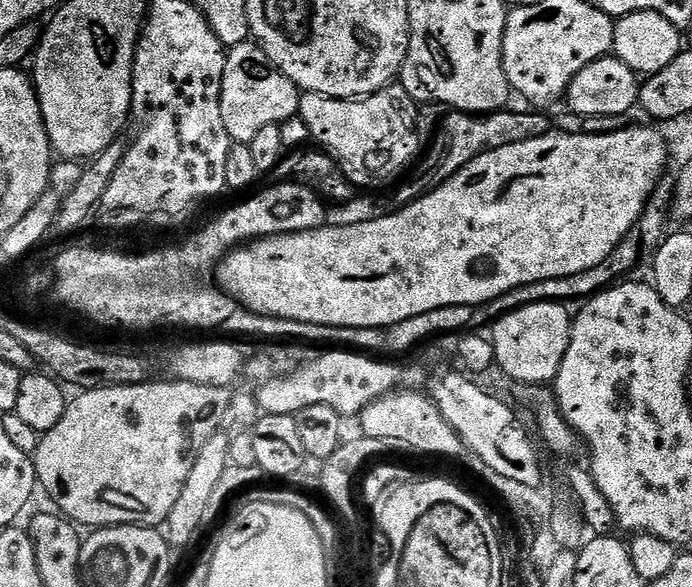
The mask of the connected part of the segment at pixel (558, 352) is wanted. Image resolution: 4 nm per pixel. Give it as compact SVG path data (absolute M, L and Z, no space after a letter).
M560 302L528 304L500 316L490 328L495 367L516 380L517 385L551 385L562 366L562 358L566 358L566 346L570 346L572 337L573 317L564 308L567 307Z

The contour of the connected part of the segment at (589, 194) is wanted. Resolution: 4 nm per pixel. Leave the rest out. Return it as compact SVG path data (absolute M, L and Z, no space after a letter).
M629 126L616 129L613 132L594 131L582 133L549 130L544 136L535 136L526 142L514 142L513 144L507 144L501 148L495 148L489 152L482 153L478 158L474 158L469 164L458 169L449 180L439 181L424 196L420 196L416 200L409 200L403 206L400 206L402 208L398 209L397 212L396 210L389 211L388 215L375 218L374 221L360 222L358 225L330 225L325 223L323 228L315 228L314 230L306 230L305 232L291 232L290 234L282 234L281 236L265 236L263 240L245 242L233 248L231 252L223 257L222 266L224 264L224 269L220 272L220 281L218 281L218 284L223 291L227 292L233 300L243 305L247 311L256 312L259 316L273 316L279 320L293 320L294 322L302 322L303 324L317 324L318 326L330 326L331 328L389 328L398 322L406 322L406 318L421 316L430 310L442 310L446 306L466 306L467 308L475 309L477 306L488 304L500 295L504 295L508 291L512 291L524 284L542 282L544 279L566 278L567 275L580 274L605 262L606 258L609 258L610 254L614 253L618 244L630 234L632 228L637 227L639 218L643 214L643 210L651 198L652 192L655 190L656 185L660 183L661 177L669 167L667 164L670 164L669 146L663 133L656 128L636 128L636 126Z

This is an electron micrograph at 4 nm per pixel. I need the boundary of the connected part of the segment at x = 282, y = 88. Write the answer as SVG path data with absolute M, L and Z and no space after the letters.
M255 42L233 44L226 52L226 70L222 74L222 122L233 142L249 144L265 126L274 126L297 115L302 93L266 58Z

